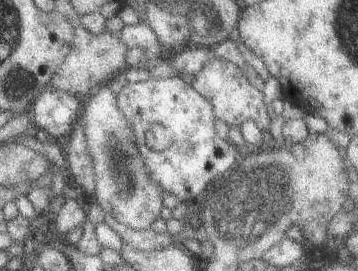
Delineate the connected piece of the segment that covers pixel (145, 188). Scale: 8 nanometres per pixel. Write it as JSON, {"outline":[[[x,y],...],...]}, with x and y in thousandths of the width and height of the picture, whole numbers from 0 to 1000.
{"outline":[[[299,310],[279,314],[243,358],[243,380],[226,395],[215,439],[257,587],[263,701],[251,734],[277,756],[293,793],[316,797],[335,827],[369,849],[402,849],[444,801],[444,779],[458,764],[458,708],[405,638],[388,557],[366,513],[358,454],[321,387],[321,354]]]}

